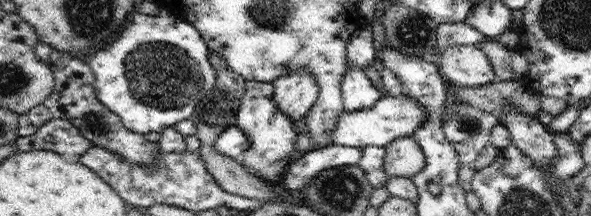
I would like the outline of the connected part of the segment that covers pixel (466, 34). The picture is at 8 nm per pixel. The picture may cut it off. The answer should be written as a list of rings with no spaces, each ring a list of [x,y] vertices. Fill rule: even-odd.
[[[466,21],[464,22],[443,22],[441,24],[438,24],[438,32],[436,34],[436,37],[437,37],[437,42],[438,42],[437,43],[437,56],[439,56],[439,53],[457,44],[459,46],[463,46],[464,44],[479,45],[480,42],[484,42],[485,39],[489,39],[489,38],[484,38],[484,36],[476,28],[473,28],[470,24],[467,24]]]

